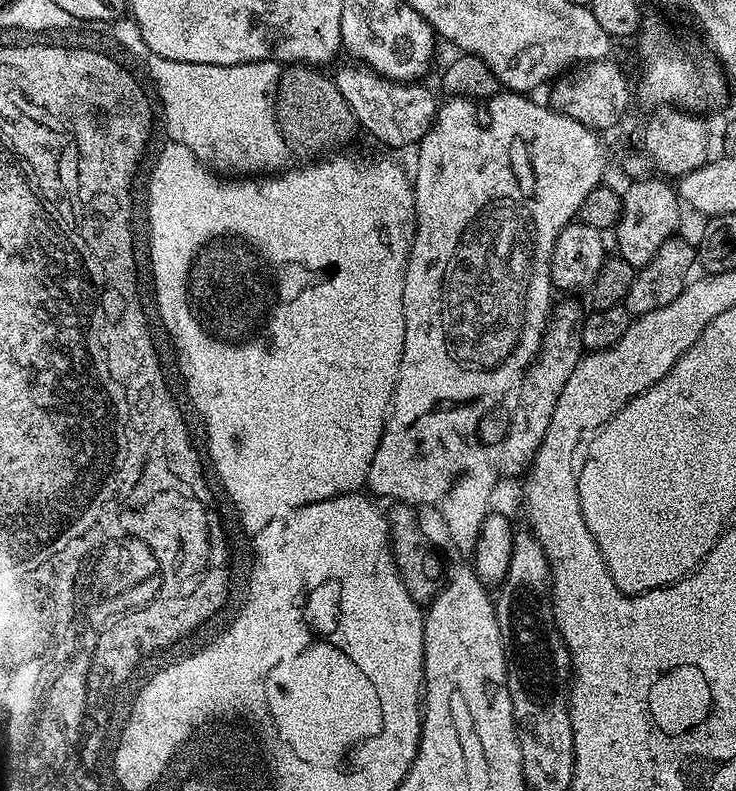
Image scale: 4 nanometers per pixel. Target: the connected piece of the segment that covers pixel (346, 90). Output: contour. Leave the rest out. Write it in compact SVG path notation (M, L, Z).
M352 66L356 68L340 68L334 72L334 79L338 90L342 90L342 98L346 98L346 106L354 114L357 125L364 128L380 144L385 144L388 148L408 148L419 145L420 139L432 128L432 123L436 121L436 110L438 99L428 88L423 88L420 82L401 82L398 80L387 80L384 76L373 72L371 68L363 66Z

